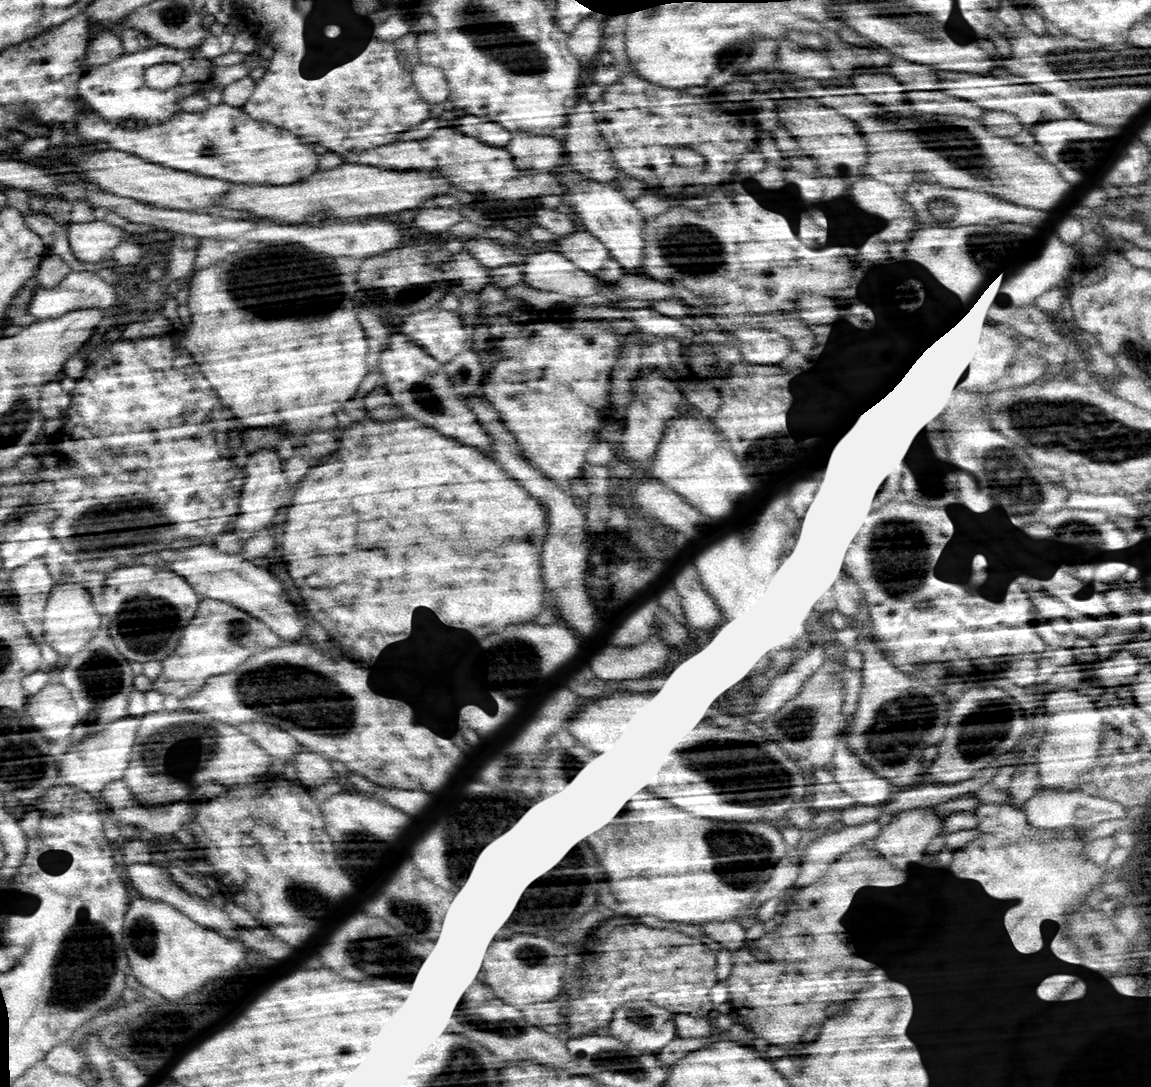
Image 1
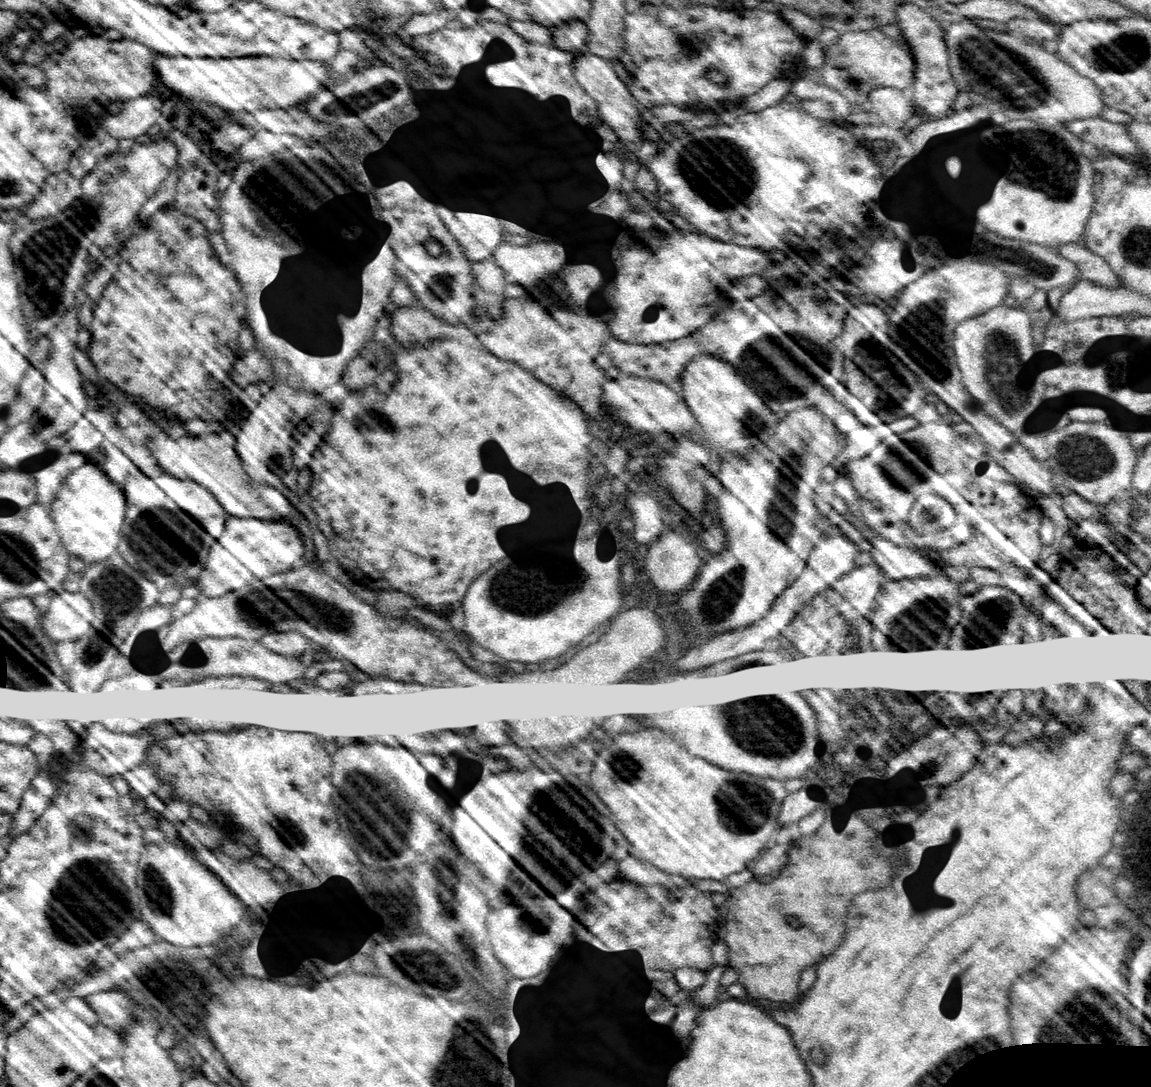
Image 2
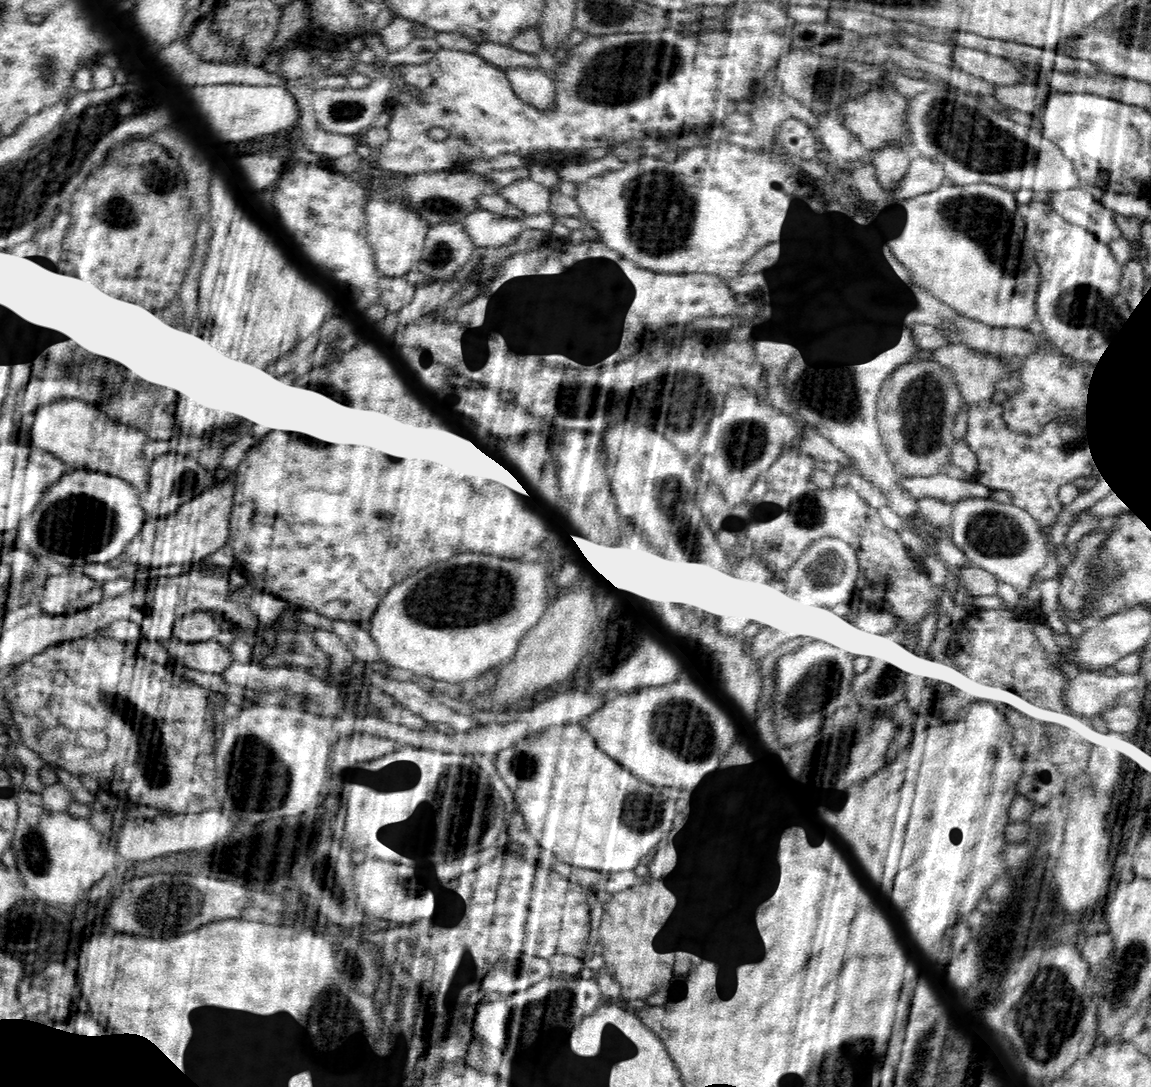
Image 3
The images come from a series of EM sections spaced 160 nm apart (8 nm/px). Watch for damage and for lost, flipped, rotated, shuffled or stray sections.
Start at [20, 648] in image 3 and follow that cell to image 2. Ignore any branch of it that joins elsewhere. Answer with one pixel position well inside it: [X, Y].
[304, 599]

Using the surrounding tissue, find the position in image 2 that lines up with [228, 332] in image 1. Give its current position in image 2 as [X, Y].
[249, 229]

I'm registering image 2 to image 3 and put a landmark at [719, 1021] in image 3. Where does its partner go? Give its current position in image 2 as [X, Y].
[865, 1014]

